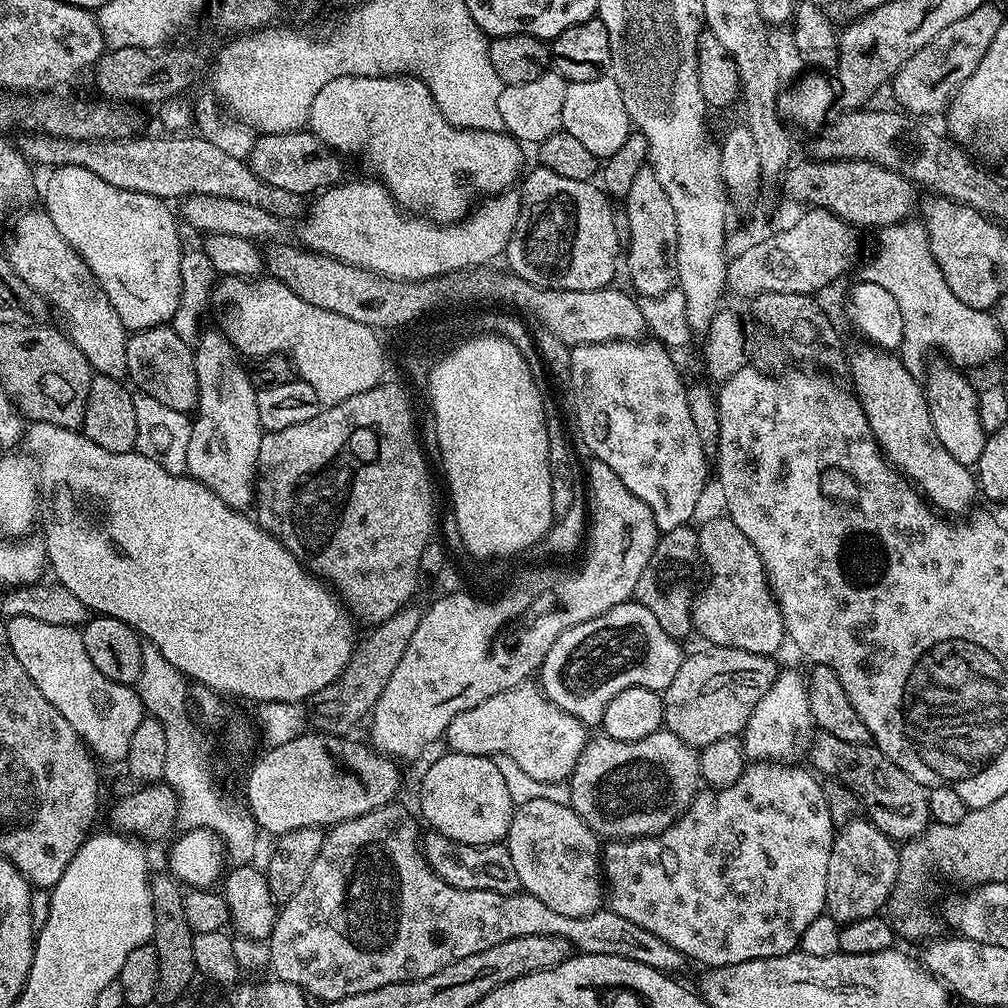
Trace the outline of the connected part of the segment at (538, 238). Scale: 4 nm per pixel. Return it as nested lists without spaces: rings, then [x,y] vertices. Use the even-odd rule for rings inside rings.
[[[541,166],[534,168],[518,188],[520,213],[506,249],[511,275],[521,276],[539,288],[609,287],[615,281],[616,255],[622,252],[622,236],[616,233],[609,197],[595,183],[562,178]]]

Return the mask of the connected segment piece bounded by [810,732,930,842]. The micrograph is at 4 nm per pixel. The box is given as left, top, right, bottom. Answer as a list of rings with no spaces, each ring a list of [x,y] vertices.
[[[820,732],[811,741],[810,756],[811,752],[811,767],[821,777],[837,780],[842,786],[849,788],[860,800],[861,809],[866,813],[867,819],[892,841],[907,842],[915,836],[921,836],[928,829],[930,817],[925,789],[914,782],[910,774],[894,766],[890,758],[886,758],[886,754],[882,754],[875,744],[842,742],[842,738],[834,738],[829,732]]]

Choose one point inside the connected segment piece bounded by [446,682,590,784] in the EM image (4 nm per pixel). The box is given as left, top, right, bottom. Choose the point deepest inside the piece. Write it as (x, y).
(520, 723)

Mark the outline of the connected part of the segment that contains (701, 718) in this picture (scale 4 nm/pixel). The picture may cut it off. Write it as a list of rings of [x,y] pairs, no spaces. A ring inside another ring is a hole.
[[[704,646],[704,649],[685,655],[670,686],[663,692],[664,723],[667,731],[682,738],[688,745],[701,748],[716,742],[719,738],[739,735],[753,713],[754,706],[765,697],[766,691],[776,681],[780,666],[771,656],[751,654],[736,647]]]

